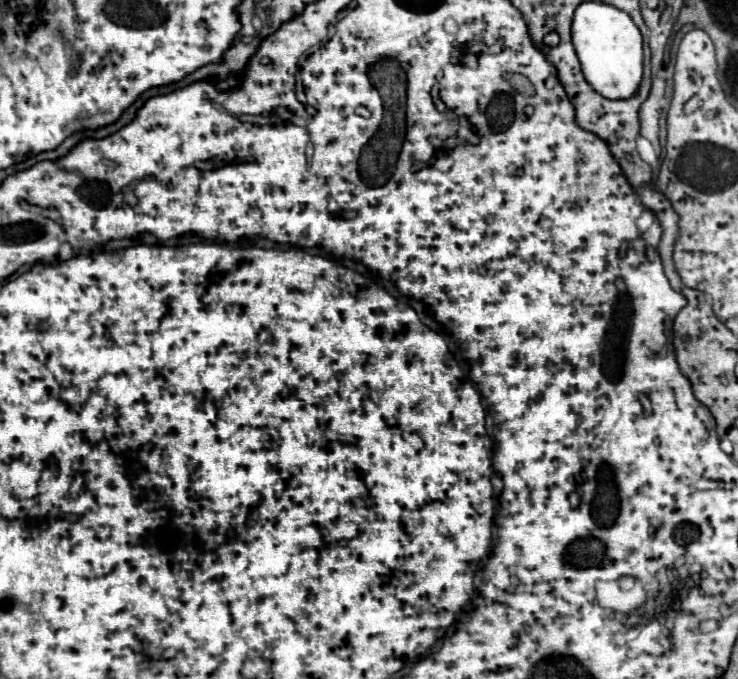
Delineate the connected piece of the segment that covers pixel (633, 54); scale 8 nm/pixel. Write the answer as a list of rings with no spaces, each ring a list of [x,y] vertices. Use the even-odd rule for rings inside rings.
[[[604,2],[580,4],[572,22],[572,42],[584,66],[584,76],[598,94],[612,100],[628,100],[638,94],[644,74],[642,34],[626,12]]]

